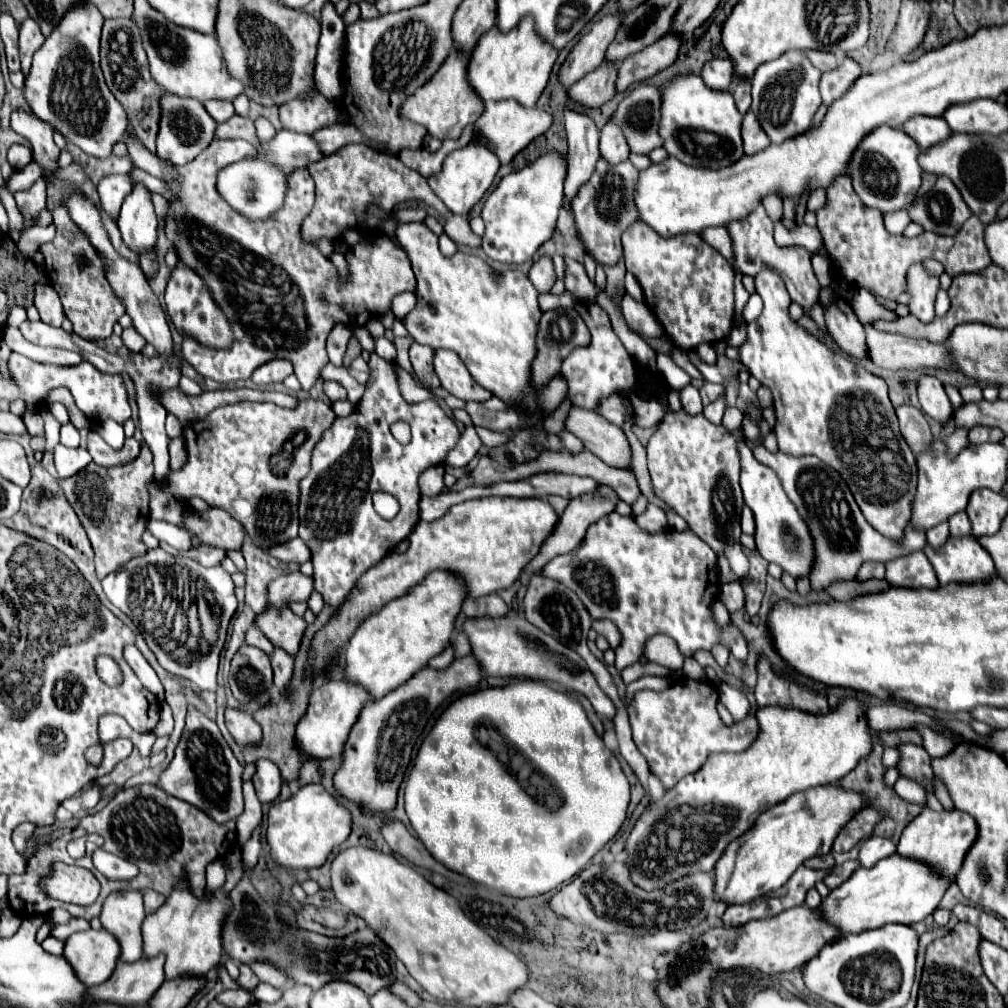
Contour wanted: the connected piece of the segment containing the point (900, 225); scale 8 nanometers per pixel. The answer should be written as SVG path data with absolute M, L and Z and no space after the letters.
M905 209L901 211L893 211L893 213L883 213L883 223L885 223L885 229L893 235L901 235L903 229L909 225L909 215Z

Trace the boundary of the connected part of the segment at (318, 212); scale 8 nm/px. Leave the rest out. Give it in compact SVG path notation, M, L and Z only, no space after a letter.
M353 143L353 145L347 145L327 157L323 157L321 161L309 165L307 169L315 181L315 207L307 215L307 219L303 221L303 227L301 227L301 233L307 239L315 241L315 239L327 237L327 239L337 241L341 237L343 229L353 229L353 227L361 225L363 211L369 203L379 205L383 211L391 211L399 203L421 199L427 205L435 207L441 215L447 215L445 225L449 225L451 231L445 231L445 233L457 245L465 245L471 249L479 249L479 245L481 245L481 237L477 237L469 227L469 217L449 215L445 205L433 193L433 189L429 189L427 179L421 173L405 167L395 157L387 157L387 155L375 151L367 145L361 145L361 143Z

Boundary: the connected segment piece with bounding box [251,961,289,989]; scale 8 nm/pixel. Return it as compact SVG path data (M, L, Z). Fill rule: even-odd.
M255 961L251 965L251 969L259 977L259 981L265 981L265 983L277 987L277 989L283 987L289 981L289 975L285 971L277 969L273 963L267 963L267 961Z

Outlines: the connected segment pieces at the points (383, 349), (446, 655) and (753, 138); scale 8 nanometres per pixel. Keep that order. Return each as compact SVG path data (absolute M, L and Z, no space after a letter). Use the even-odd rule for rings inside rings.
M385 337L375 339L375 345L377 345L377 355L379 357L385 357L387 361L395 361L397 351L395 351L395 347L393 347L393 343L389 339L385 339Z
M449 645L441 655L433 657L433 659L429 661L429 667L433 667L433 669L445 669L445 667L451 665L453 659L455 659L455 649L453 649L453 645Z
M751 111L743 117L741 133L743 133L743 151L745 151L745 155L753 155L757 151L763 151L771 143Z

